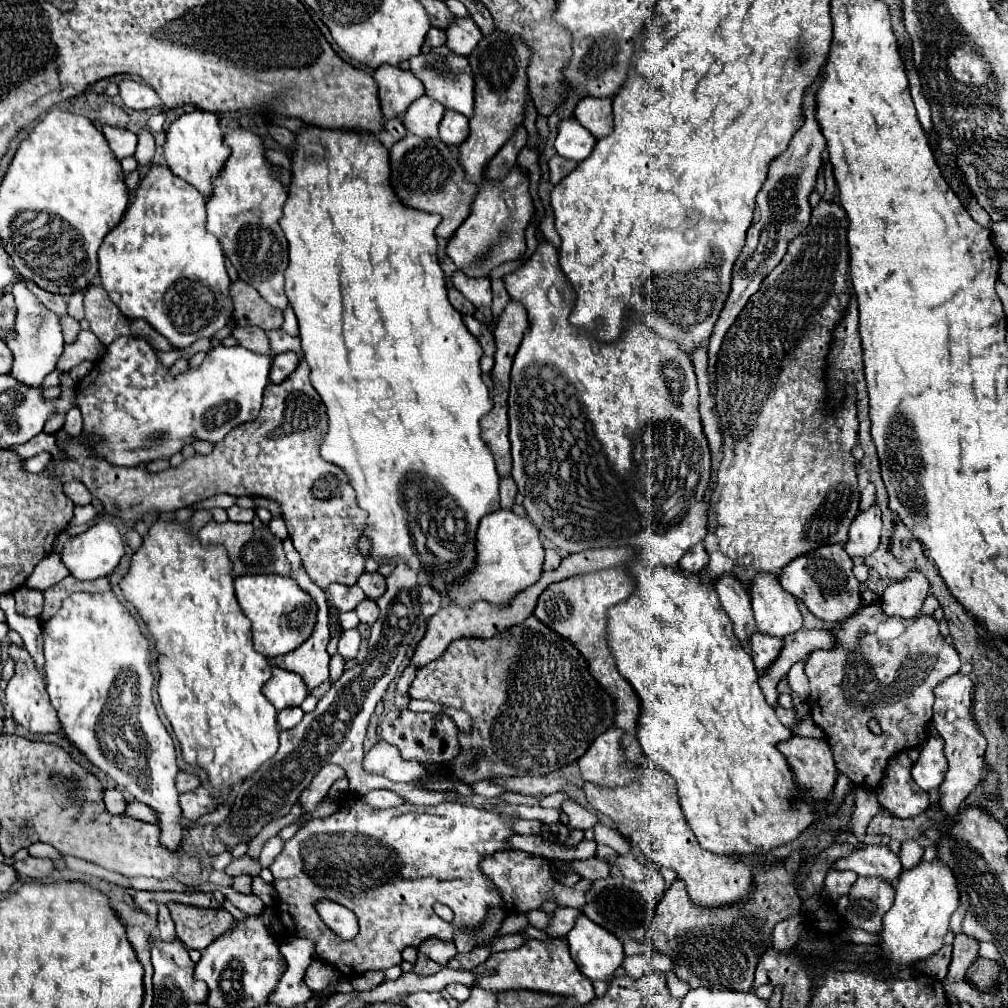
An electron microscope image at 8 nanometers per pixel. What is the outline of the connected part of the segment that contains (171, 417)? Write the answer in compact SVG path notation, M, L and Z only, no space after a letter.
M121 336L119 340L115 340L113 344L107 346L105 350L105 356L95 362L95 368L77 384L77 400L75 400L75 406L81 410L81 416L83 416L83 430L81 430L81 436L87 440L85 446L91 450L93 456L101 456L103 460L107 460L109 464L113 466L141 466L141 464L147 464L147 462L153 462L153 460L159 460L159 458L171 458L173 454L181 452L183 446L191 444L193 440L207 440L211 444L219 442L225 438L225 434L229 430L233 430L235 426L243 424L243 422L249 422L249 420L255 420L259 410L261 410L261 400L263 400L263 390L265 386L269 384L269 368L271 368L271 358L269 356L261 356L261 354L255 354L247 348L241 348L241 346L217 346L213 350L207 352L205 360L201 362L201 366L197 368L187 368L185 372L179 372L177 376L171 374L169 366L163 366L157 358L157 352L155 348L147 342L147 340L141 340L141 338L133 338L133 336Z

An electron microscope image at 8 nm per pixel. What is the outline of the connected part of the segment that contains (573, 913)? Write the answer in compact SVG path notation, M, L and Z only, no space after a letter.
M557 908L553 914L551 914L551 920L549 920L549 926L545 928L545 932L553 938L563 938L567 936L567 932L573 928L575 924L575 918L577 918L579 910L575 908Z

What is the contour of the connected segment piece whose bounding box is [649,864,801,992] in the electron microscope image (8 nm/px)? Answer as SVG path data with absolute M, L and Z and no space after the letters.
M783 864L753 866L755 888L747 900L727 904L721 908L695 906L687 894L683 880L675 880L661 898L655 918L651 920L651 944L673 958L673 972L689 982L691 988L715 988L749 992L753 986L753 972L761 954L771 944L771 934L777 922L787 920L799 912L801 900L795 888L797 872L785 870Z

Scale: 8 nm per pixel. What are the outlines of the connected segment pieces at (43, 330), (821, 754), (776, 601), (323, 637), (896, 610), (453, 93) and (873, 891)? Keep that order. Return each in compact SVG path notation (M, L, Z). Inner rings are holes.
M23 282L13 286L13 296L17 302L17 324L15 324L17 338L7 342L13 354L13 368L9 376L19 380L21 384L39 386L43 378L55 370L55 364L63 352L63 336L61 336L59 318L55 312L51 314L47 308L43 308L43 304L39 304L35 294Z
M791 736L777 746L779 752L787 758L795 782L807 788L811 798L825 800L833 792L837 768L827 738Z
M759 572L753 578L749 592L759 632L783 638L801 628L803 618L795 596L783 590L773 574Z
M299 568L293 574L293 578L319 604L319 616L317 616L319 620L317 620L313 636L307 642L303 642L299 648L295 648L293 652L289 652L285 656L277 656L273 662L279 668L297 672L303 678L305 686L309 690L313 690L329 678L329 654L327 654L327 644L331 640L331 636L329 636L329 606L327 606L325 592L309 580L309 576L303 568Z
M909 572L903 580L885 588L881 596L881 606L887 616L911 618L923 606L929 592L929 580L921 572Z
M445 46L431 50L429 54L417 54L411 60L411 72L423 82L425 86L425 94L435 98L437 102L441 102L445 108L455 110L465 114L467 118L473 112L473 76L471 76L471 68L465 56L457 56L451 50L447 50Z
M859 876L849 892L847 922L853 928L867 932L879 932L883 928L883 916L893 906L895 890L883 878Z

